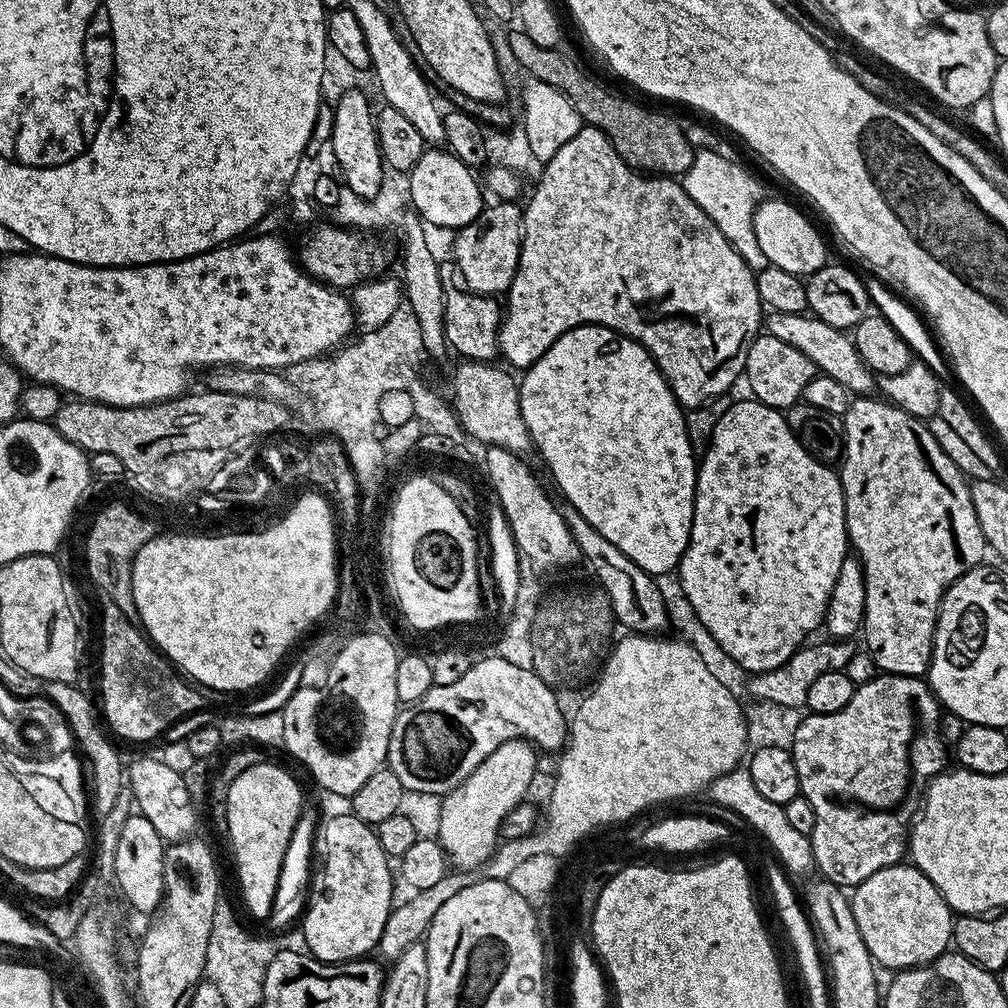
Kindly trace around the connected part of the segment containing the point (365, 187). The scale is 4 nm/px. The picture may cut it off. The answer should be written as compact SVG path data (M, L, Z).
M355 86L338 98L332 108L334 130L332 131L330 153L332 152L337 166L340 167L339 175L342 177L342 184L349 187L354 194L358 194L359 198L373 200L375 194L381 189L384 159L380 153L380 143L376 133L374 107L372 108L368 102L367 94L360 90Z

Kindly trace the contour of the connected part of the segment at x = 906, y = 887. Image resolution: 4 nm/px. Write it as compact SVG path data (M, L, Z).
M891 864L855 885L851 912L867 952L879 967L899 971L919 967L943 955L952 941L954 913L937 887L915 865Z

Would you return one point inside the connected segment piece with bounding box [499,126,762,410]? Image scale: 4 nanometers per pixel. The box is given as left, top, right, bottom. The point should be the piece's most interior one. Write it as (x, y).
(603, 243)

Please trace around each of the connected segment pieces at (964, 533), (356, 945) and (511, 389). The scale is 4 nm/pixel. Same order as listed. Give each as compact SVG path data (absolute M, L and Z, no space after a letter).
M868 394L853 399L848 405L846 414L842 417L844 424L844 440L842 436L842 456L844 465L838 468L840 485L844 487L844 517L848 531L848 543L851 551L860 558L860 565L864 567L866 578L866 612L864 614L863 647L871 654L881 673L890 676L918 676L923 677L928 670L928 663L932 661L932 639L936 633L936 619L940 613L940 603L944 592L959 576L965 576L971 568L977 567L986 553L982 526L978 526L978 518L972 501L972 490L963 472L943 452L942 446L935 441L934 435L928 429L927 423L916 419L909 412L903 412L895 404L883 399L871 400Z
M345 814L345 816L332 816L328 821L323 821L322 836L324 832L324 892L320 892L312 900L312 905L308 908L308 913L304 916L304 925L302 931L306 938L306 946L308 952L315 956L317 960L321 960L324 964L342 964L349 960L358 960L367 957L369 953L377 947L379 940L382 938L383 927L386 926L387 918L391 914L394 901L392 901L392 872L388 869L390 857L382 850L382 846L378 846L378 838L376 837L376 829L371 824L362 822L357 816Z
M460 362L452 376L450 405L469 437L481 440L484 446L505 448L517 454L533 451L532 435L522 418L517 377L503 372L492 362Z

